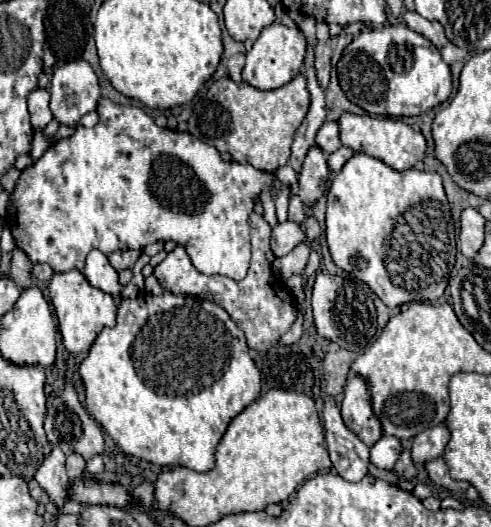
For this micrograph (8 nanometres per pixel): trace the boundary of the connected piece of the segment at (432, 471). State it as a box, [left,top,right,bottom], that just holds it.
[424,457,470,493]

